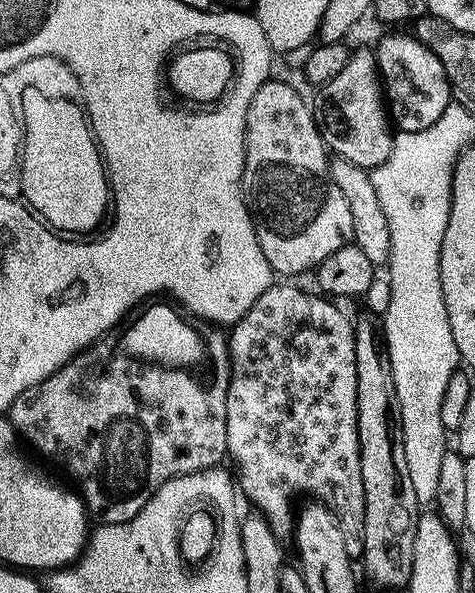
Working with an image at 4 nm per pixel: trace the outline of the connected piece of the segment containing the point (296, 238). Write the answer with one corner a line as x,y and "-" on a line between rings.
271,79
252,99
246,124
246,170
242,176
242,191
246,206
254,218
258,242
275,274
286,279
298,279
301,273
317,270
325,260
354,239
352,211
340,187
330,174
332,157
326,148
322,132
318,130
316,113
290,85

